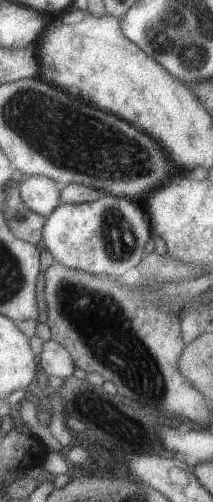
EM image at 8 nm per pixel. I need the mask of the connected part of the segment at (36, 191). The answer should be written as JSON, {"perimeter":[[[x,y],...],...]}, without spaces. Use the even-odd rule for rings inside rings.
{"perimeter":[[[47,175],[28,176],[22,179],[22,195],[35,212],[50,217],[65,204],[60,183]]]}

